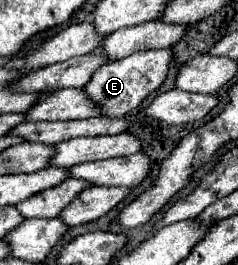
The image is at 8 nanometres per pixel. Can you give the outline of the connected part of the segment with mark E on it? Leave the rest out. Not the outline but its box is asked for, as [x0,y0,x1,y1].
[82,48,172,118]

